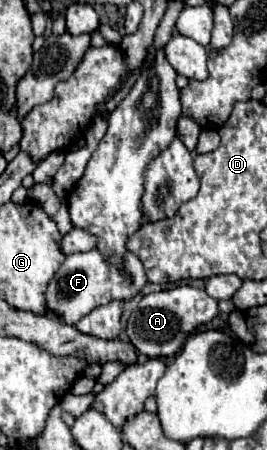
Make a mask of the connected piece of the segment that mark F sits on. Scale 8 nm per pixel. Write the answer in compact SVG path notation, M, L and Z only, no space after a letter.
M98 248L90 252L80 252L80 254L70 254L66 256L66 262L58 268L54 274L52 282L48 284L46 300L48 300L48 310L62 314L62 322L74 326L82 316L90 314L90 310L104 306L106 302L112 300L132 300L142 292L142 288L148 284L144 266L136 254L126 254L126 266L110 266L102 254L98 254Z

